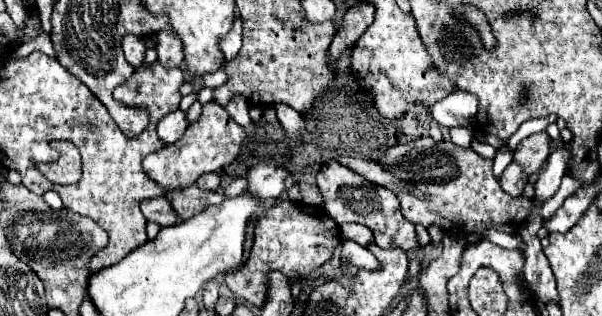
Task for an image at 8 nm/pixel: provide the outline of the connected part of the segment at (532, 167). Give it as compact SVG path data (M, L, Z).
M539 132L533 134L529 138L525 138L517 150L515 150L515 160L523 166L525 174L535 174L539 170L539 166L545 162L545 158L549 156L549 134L547 132Z

